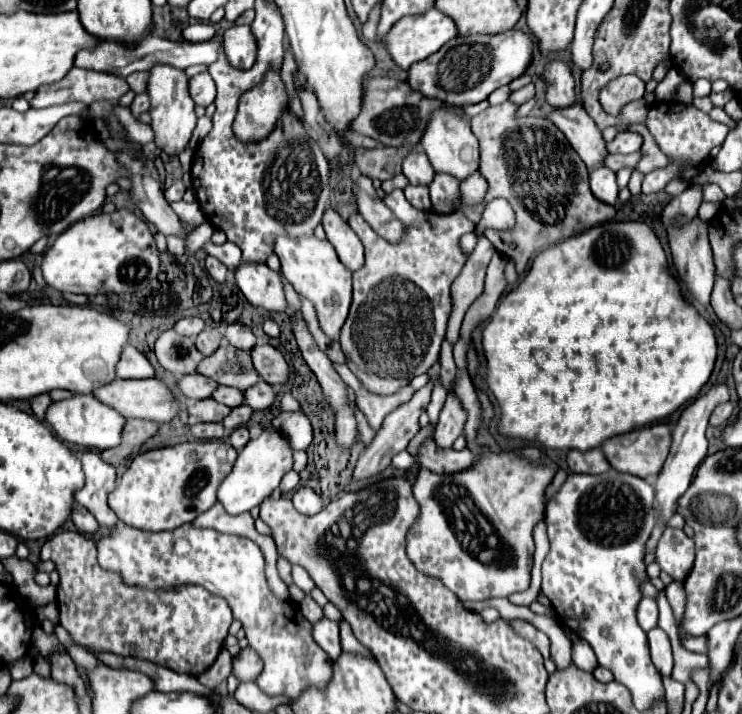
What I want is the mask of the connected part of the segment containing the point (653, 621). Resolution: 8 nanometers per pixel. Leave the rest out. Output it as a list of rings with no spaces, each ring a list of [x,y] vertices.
[[[643,597],[637,605],[637,621],[643,631],[649,631],[657,625],[657,603],[655,599]]]

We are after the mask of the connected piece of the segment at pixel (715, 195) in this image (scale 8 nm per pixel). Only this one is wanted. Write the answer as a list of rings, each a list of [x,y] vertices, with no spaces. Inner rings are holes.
[[[707,183],[707,185],[703,185],[703,201],[721,203],[723,199],[725,199],[725,193],[721,191],[719,185],[715,185],[715,183]]]

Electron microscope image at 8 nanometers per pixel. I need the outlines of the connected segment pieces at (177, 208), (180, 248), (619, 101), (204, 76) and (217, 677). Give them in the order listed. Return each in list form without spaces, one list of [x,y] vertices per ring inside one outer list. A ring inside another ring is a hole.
[[[179,201],[179,203],[173,203],[171,207],[173,207],[173,211],[175,211],[181,219],[185,219],[187,223],[201,225],[201,223],[205,221],[205,215],[203,215],[203,211],[199,209],[197,203],[185,203],[185,201]]]
[[[169,235],[167,237],[167,249],[173,255],[183,255],[185,253],[185,241],[179,235]]]
[[[623,75],[609,81],[599,95],[601,107],[613,117],[621,115],[623,107],[635,99],[643,99],[643,81],[639,81],[635,75]]]
[[[203,71],[203,73],[199,73],[199,75],[189,79],[189,91],[191,91],[193,101],[197,105],[203,105],[203,107],[211,105],[215,101],[215,97],[217,97],[215,81],[207,71]]]
[[[223,647],[215,665],[211,665],[211,669],[203,671],[197,681],[201,685],[205,685],[207,689],[215,689],[219,683],[223,683],[231,675],[231,671],[233,671],[233,659],[231,659],[229,651]]]

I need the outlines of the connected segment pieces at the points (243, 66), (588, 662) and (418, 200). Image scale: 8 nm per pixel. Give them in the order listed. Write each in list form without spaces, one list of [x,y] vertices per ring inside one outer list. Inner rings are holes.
[[[236,25],[229,27],[223,35],[223,47],[227,61],[237,71],[247,71],[255,63],[257,45],[249,25]]]
[[[583,639],[573,643],[572,661],[583,671],[593,671],[597,667],[597,657],[595,657],[591,646]]]
[[[407,185],[405,189],[405,197],[407,201],[421,209],[421,211],[429,211],[431,209],[431,199],[429,199],[429,187],[427,185]]]

